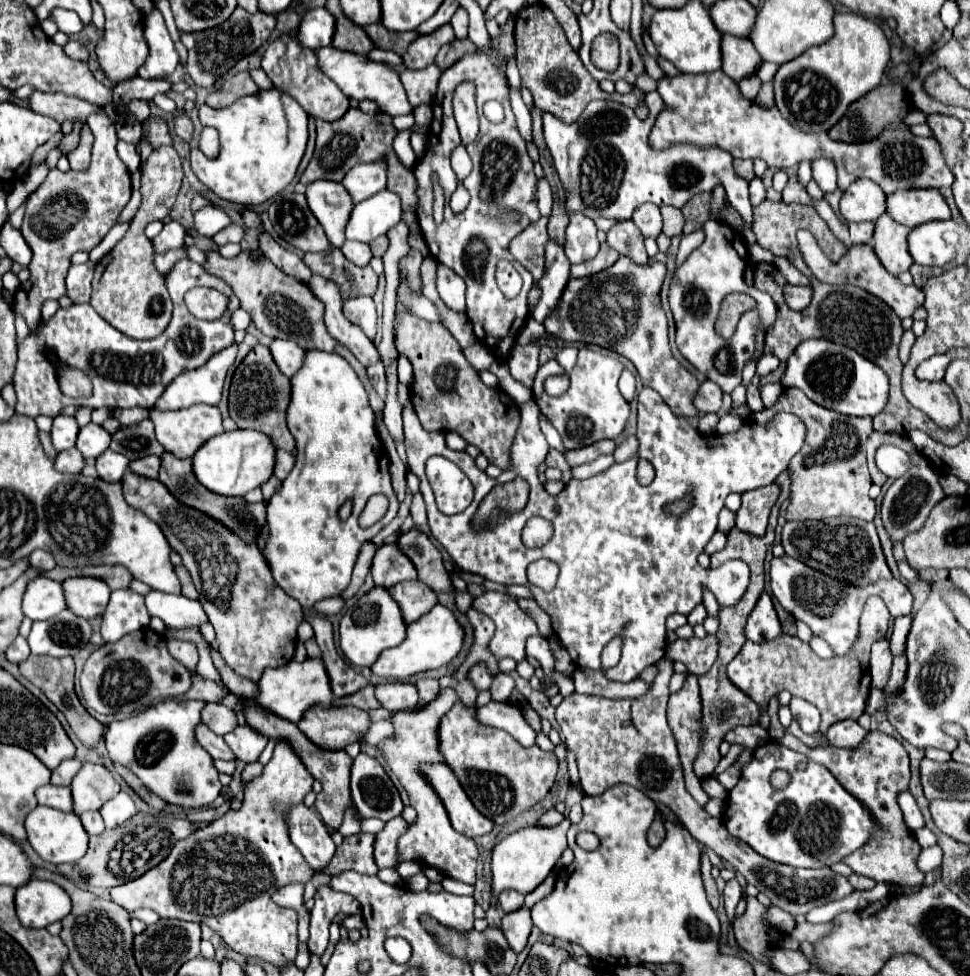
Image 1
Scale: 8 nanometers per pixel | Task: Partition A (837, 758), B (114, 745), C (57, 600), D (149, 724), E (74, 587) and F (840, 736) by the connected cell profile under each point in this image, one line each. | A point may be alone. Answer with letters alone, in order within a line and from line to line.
A
B D
C
E
F

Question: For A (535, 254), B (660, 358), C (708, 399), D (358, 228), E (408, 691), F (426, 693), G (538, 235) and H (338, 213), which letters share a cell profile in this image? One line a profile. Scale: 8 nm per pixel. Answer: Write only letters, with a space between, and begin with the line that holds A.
A G
B
C
D
E
F
H

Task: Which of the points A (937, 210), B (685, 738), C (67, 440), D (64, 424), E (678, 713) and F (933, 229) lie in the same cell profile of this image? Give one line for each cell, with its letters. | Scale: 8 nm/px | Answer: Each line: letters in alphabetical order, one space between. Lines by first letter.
A
B E
C D
F

